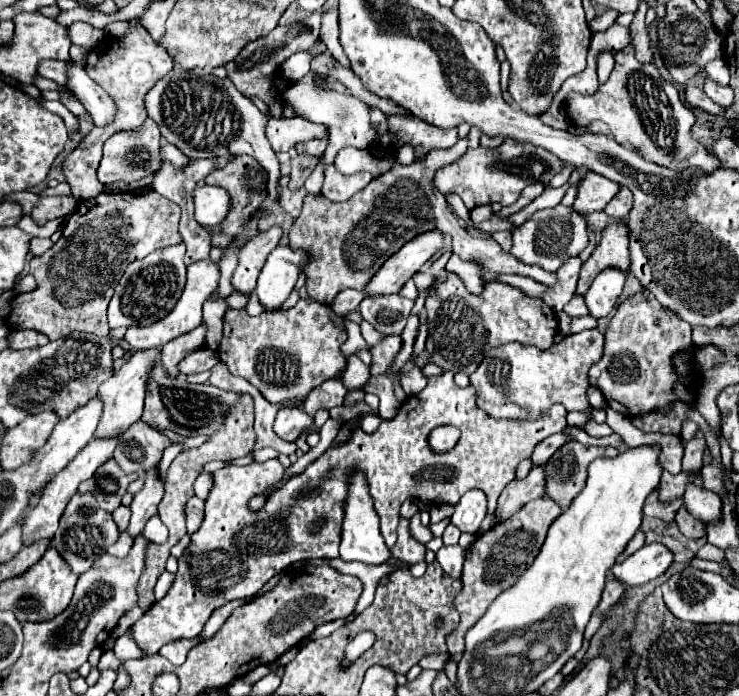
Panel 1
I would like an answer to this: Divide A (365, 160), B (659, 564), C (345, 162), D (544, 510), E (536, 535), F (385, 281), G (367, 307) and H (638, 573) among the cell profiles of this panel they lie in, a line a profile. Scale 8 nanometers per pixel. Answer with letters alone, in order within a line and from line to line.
A C
B H
D E
F
G

